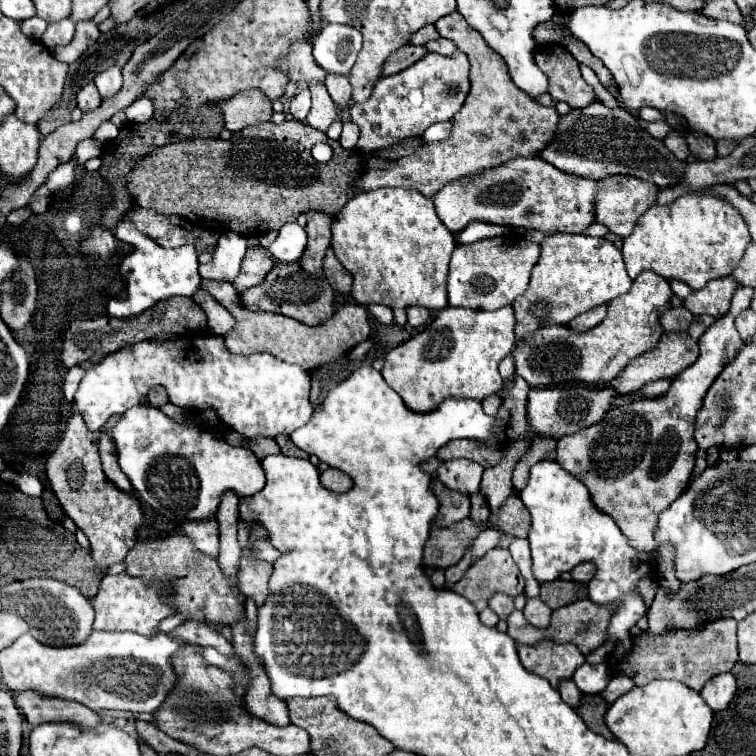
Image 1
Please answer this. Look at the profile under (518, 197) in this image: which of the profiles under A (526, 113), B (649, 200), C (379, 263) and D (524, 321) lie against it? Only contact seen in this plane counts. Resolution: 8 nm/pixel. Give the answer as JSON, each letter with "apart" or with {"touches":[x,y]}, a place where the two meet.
{"A":{"touches":[484,170]},"B":{"touches":[595,201]},"C":{"touches":[440,217]},"D":{"touches":[565,233]}}

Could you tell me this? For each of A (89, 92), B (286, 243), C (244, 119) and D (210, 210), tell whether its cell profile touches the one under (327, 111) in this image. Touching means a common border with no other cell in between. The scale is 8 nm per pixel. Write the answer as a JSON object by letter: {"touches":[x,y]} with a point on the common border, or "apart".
{"A":"apart","B":"apart","C":"apart","D":{"touches":[315,128]}}

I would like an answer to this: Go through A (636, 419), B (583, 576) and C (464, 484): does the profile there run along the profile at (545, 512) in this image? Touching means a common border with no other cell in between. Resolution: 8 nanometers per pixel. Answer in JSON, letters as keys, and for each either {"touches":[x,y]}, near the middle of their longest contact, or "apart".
{"A":{"touches":[600,509]},"B":{"touches":[585,562]},"C":"apart"}

